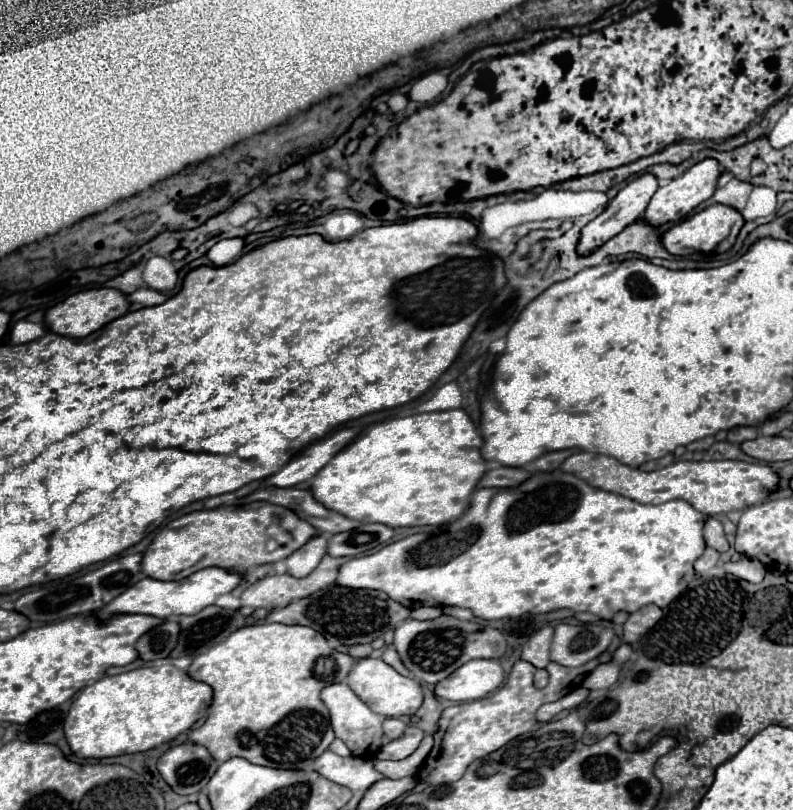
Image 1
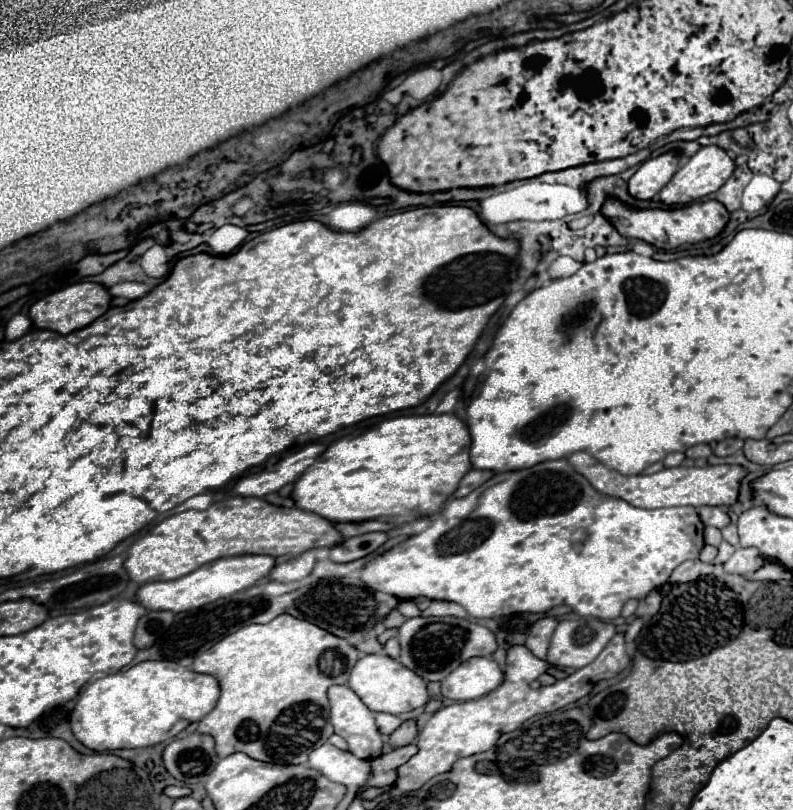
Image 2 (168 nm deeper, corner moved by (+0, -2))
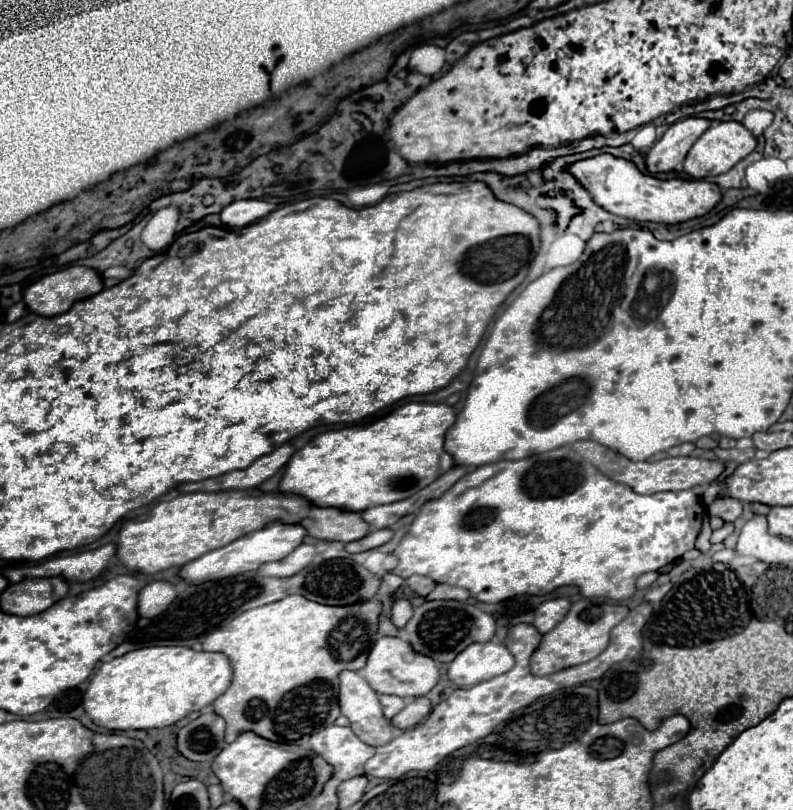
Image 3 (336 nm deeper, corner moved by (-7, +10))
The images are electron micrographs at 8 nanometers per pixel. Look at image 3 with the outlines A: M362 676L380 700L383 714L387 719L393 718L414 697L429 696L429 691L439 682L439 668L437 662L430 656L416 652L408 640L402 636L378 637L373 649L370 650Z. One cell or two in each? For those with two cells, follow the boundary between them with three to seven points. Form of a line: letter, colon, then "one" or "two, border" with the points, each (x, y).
A: two, border (378, 695), (380, 693), (393, 694), (408, 699)

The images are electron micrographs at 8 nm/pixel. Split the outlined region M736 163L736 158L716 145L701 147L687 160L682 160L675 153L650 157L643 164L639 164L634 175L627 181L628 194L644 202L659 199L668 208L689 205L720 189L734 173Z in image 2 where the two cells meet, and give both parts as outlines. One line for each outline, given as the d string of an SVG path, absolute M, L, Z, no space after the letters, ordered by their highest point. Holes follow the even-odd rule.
M716 145L701 147L690 158L680 162L679 169L659 192L658 199L660 202L664 202L668 208L701 201L728 181L728 178L734 173L736 163L736 158Z
M664 153L645 160L627 181L628 194L644 202L657 201L659 192L670 182L680 162L681 157L675 153Z

